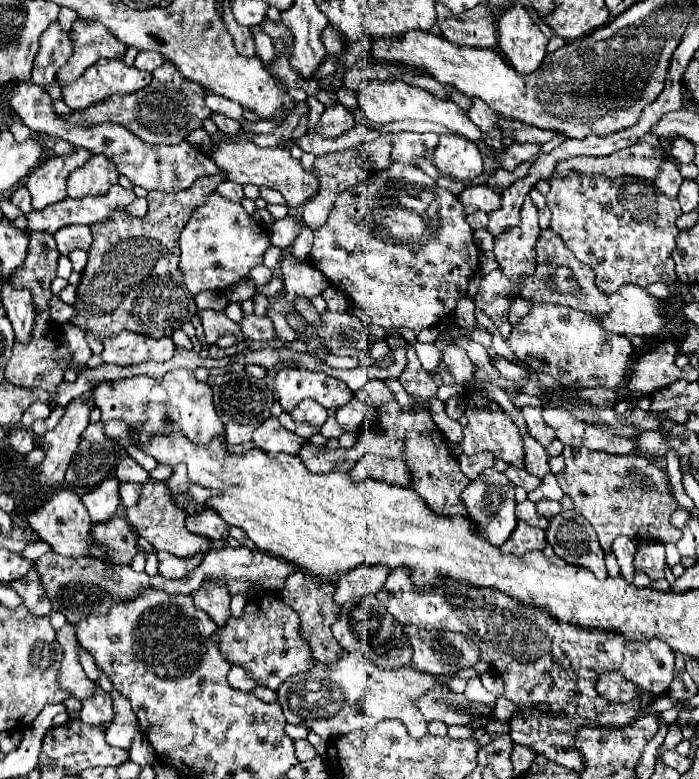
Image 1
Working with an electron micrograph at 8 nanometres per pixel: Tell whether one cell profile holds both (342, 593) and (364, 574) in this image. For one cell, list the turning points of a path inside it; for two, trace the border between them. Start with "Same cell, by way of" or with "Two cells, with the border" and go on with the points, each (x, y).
Same cell, by way of (343, 580)

